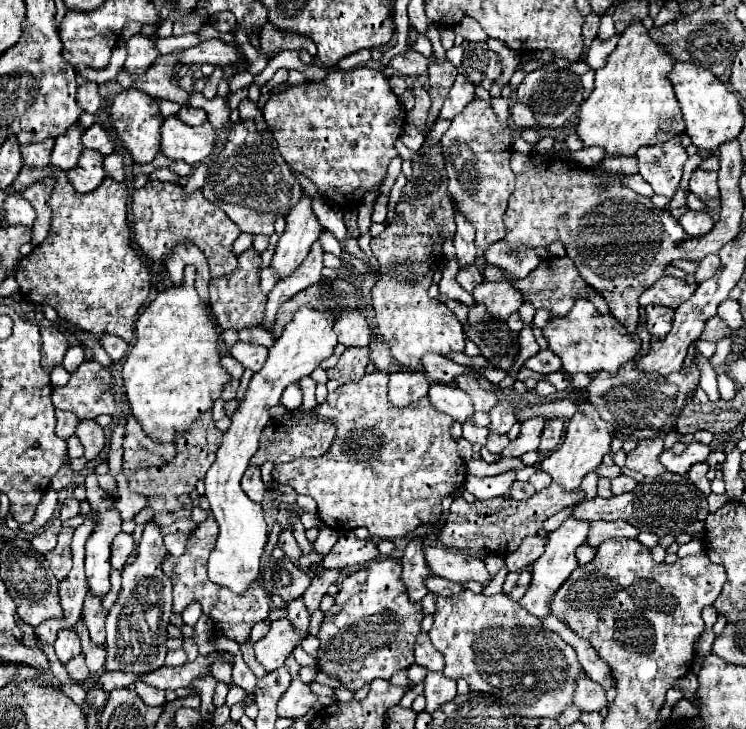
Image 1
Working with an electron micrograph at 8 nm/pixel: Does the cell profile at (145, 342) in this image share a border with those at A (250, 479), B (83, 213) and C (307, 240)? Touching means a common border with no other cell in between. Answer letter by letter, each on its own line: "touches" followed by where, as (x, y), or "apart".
A: apart
B: touches (135, 322)
C: apart

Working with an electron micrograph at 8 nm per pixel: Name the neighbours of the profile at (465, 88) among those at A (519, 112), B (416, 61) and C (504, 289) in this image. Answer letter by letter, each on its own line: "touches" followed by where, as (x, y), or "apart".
A: apart
B: apart
C: apart

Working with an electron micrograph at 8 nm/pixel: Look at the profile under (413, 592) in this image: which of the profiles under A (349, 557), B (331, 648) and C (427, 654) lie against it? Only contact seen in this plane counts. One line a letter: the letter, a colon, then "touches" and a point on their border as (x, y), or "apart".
A: apart
B: touches (403, 584)
C: apart

